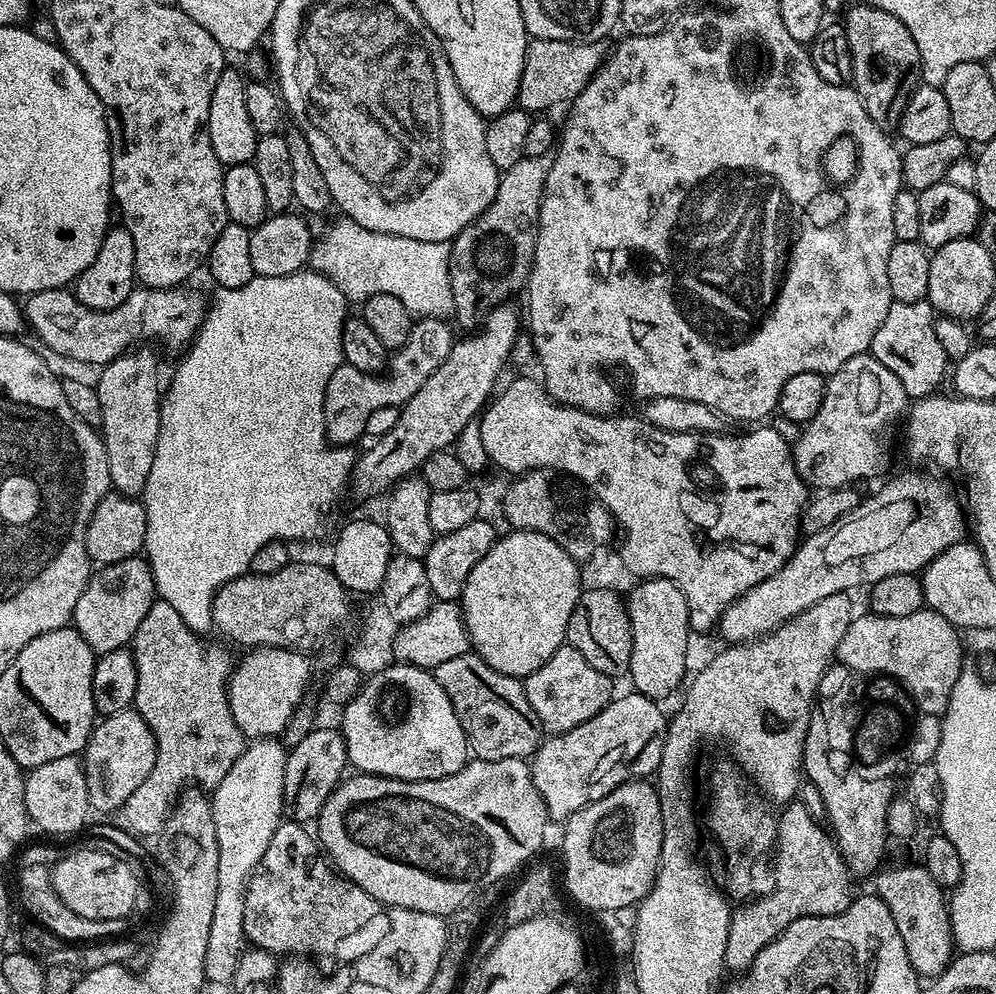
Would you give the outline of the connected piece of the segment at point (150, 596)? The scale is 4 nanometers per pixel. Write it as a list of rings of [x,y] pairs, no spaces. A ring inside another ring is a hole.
[[[134,555],[93,571],[86,590],[82,590],[82,598],[78,598],[78,606],[72,611],[71,623],[93,654],[128,648],[138,626],[142,626],[142,618],[146,618],[146,610],[156,599],[152,566],[147,559]]]

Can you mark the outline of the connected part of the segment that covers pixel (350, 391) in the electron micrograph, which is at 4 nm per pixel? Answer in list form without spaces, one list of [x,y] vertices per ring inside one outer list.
[[[417,319],[412,325],[410,338],[406,338],[403,346],[391,353],[390,360],[393,365],[396,363],[396,372],[363,372],[346,363],[334,370],[324,403],[329,441],[337,446],[355,445],[355,440],[364,436],[366,421],[370,419],[370,414],[374,414],[374,410],[381,406],[400,408],[410,398],[414,398],[414,394],[422,390],[422,382],[426,382],[426,378],[430,378],[430,374],[434,374],[434,370],[446,362],[454,343],[451,327],[453,325],[448,320]]]

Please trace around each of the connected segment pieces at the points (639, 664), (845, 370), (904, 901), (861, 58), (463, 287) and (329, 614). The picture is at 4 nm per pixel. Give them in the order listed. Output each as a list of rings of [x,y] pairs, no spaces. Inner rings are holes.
[[[644,578],[629,596],[626,596],[628,605],[628,617],[632,627],[632,653],[630,654],[630,666],[628,676],[632,680],[631,687],[642,696],[649,696],[657,702],[663,701],[663,696],[668,696],[684,680],[684,671],[688,668],[688,607],[686,598],[678,586],[669,580],[659,578]]]
[[[871,354],[850,358],[827,381],[818,414],[803,425],[792,448],[798,474],[812,490],[846,488],[886,471],[892,460],[892,427],[910,404],[902,382]]]
[[[920,862],[900,864],[897,868],[881,867],[875,873],[875,880],[875,895],[879,896],[882,902],[886,902],[888,912],[894,917],[894,926],[898,926],[898,934],[902,934],[902,942],[906,942],[906,954],[910,958],[910,966],[914,966],[916,975],[921,978],[941,976],[954,959],[954,929],[950,908],[946,903],[945,889],[941,888],[938,882],[934,882],[934,878],[930,878],[930,870],[926,870]]]
[[[866,2],[850,8],[843,13],[842,23],[852,55],[851,87],[859,94],[871,120],[884,131],[893,131],[899,125],[918,80],[918,42],[914,42],[914,34],[910,34],[910,30],[906,30],[906,26],[902,26],[894,14],[886,14],[886,10],[878,10]]]
[[[553,153],[541,156],[523,156],[514,166],[503,169],[500,185],[486,210],[474,222],[457,232],[451,241],[450,290],[454,294],[454,320],[457,325],[472,330],[492,309],[511,301],[516,291],[523,289],[532,273],[532,259],[536,253],[536,239],[540,225],[540,203],[544,197],[546,178],[550,174]]]
[[[289,562],[274,574],[252,572],[226,582],[216,591],[212,603],[215,631],[229,636],[245,649],[295,648],[308,650],[311,644],[331,634],[348,620],[348,589],[338,582],[331,567]]]

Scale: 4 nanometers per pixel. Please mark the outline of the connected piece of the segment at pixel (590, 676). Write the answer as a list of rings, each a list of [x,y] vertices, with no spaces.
[[[565,646],[554,650],[538,670],[534,670],[524,680],[526,698],[530,698],[530,706],[534,706],[534,714],[538,714],[538,722],[545,733],[555,734],[574,730],[574,726],[582,726],[582,722],[590,722],[594,714],[598,714],[614,698],[612,692],[613,677],[602,674],[602,670],[594,670],[578,650]]]

